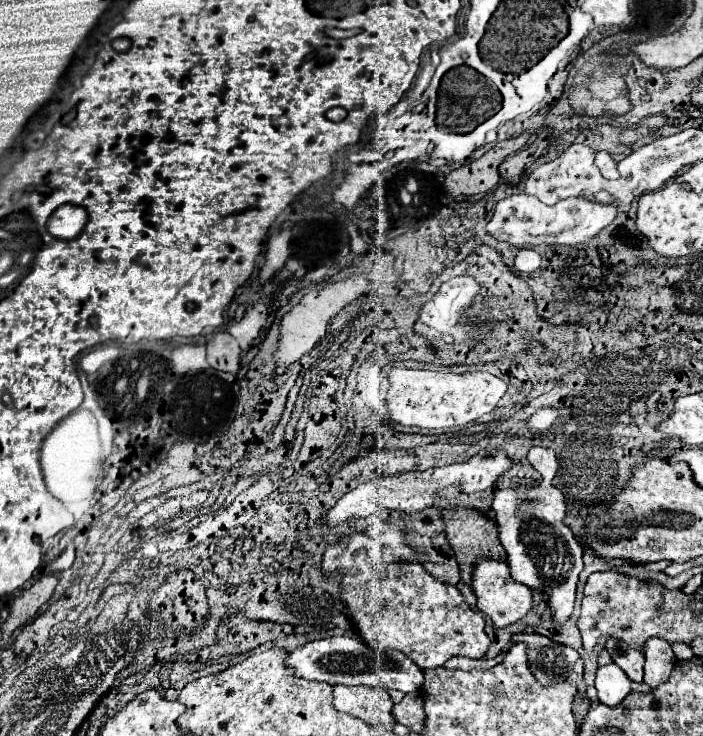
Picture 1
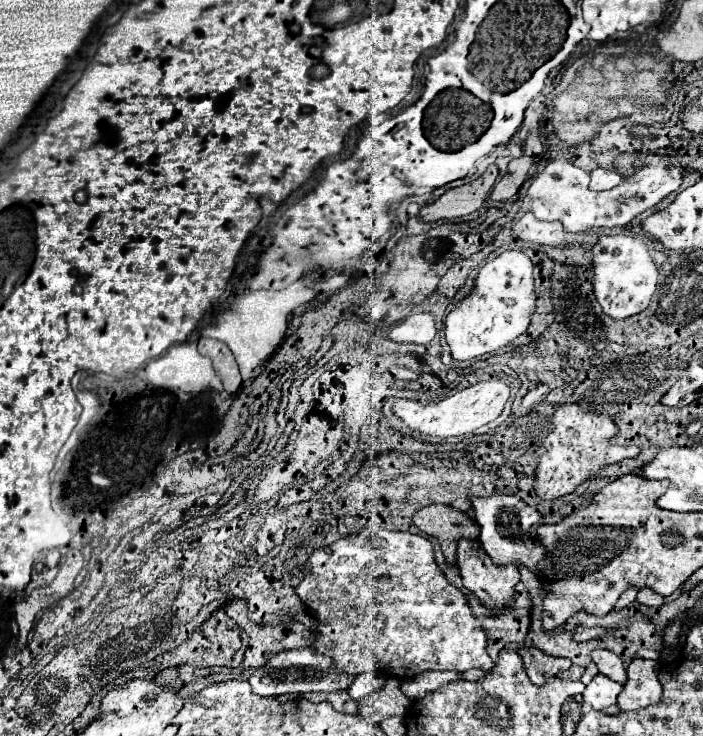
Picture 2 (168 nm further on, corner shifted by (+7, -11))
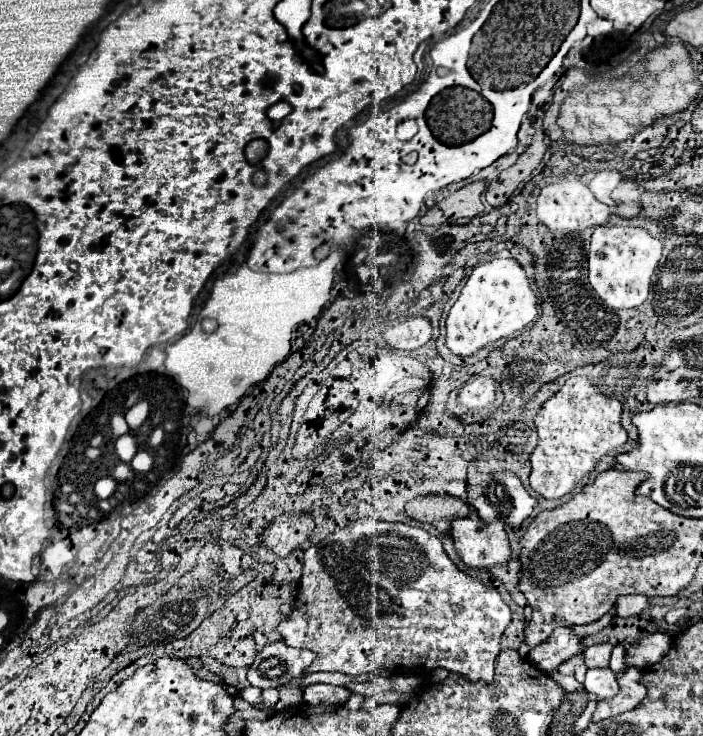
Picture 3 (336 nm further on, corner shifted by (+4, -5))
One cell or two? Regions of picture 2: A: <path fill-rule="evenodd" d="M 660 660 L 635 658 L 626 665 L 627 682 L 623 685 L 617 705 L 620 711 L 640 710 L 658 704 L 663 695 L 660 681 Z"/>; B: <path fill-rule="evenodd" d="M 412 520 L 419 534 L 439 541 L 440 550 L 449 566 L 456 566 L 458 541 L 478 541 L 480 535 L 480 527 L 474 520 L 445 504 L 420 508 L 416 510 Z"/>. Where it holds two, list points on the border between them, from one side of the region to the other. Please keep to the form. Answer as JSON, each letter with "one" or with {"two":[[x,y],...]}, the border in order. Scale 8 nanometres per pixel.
{"A":"one","B":"one"}

